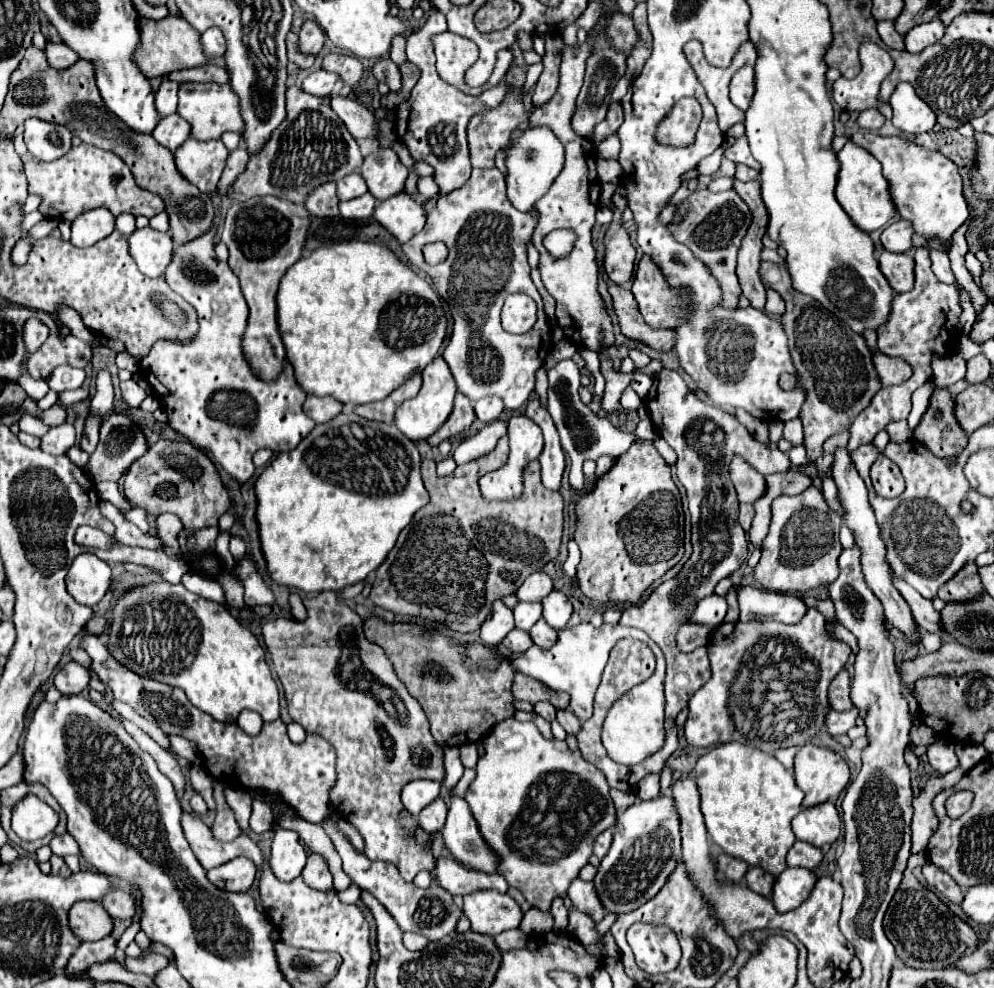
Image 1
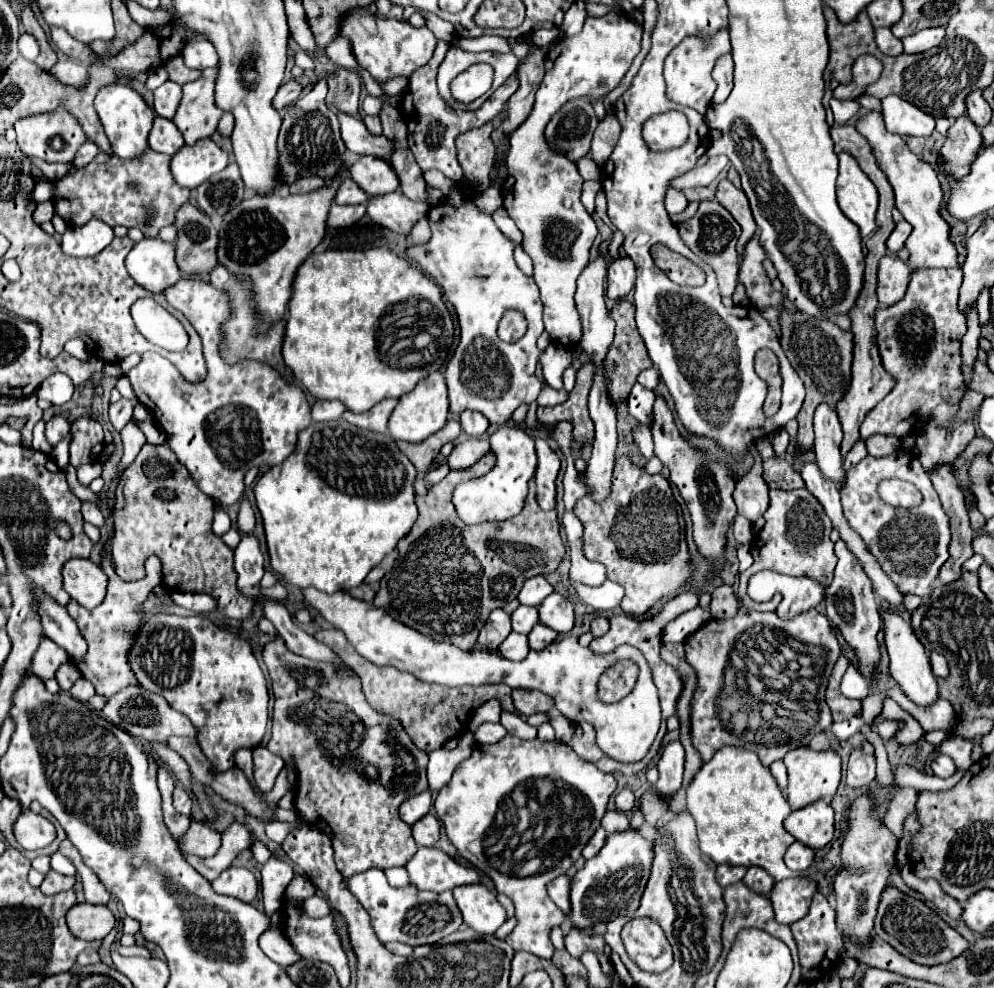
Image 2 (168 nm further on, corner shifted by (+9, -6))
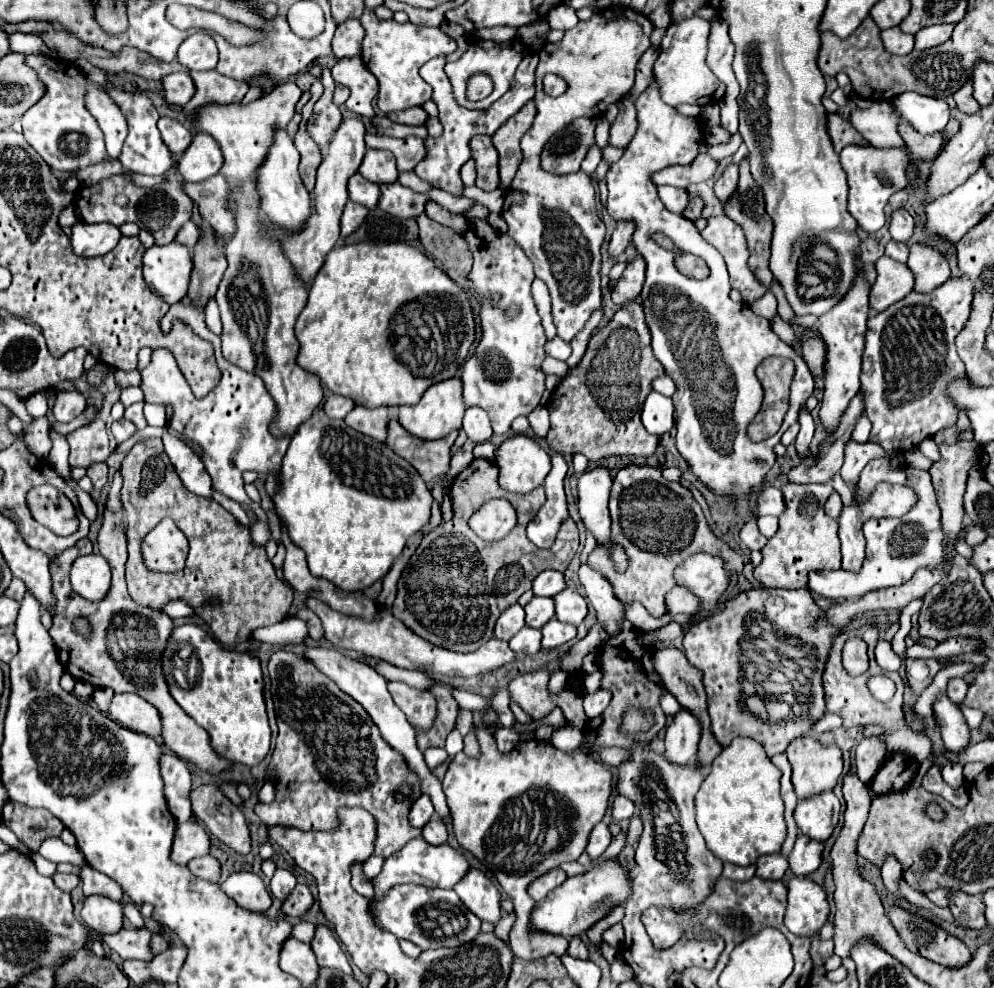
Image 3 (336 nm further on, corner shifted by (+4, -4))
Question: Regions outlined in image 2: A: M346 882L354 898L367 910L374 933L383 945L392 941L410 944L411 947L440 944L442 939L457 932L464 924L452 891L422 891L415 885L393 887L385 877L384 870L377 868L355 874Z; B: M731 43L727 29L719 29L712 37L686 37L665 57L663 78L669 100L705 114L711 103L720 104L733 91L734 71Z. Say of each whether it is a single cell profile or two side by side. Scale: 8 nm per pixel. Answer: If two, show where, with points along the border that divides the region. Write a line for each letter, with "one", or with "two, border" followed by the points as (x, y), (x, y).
A: one
B: two, border (730, 53), (723, 53), (713, 64), (711, 76), (715, 83), (715, 88), (712, 102)

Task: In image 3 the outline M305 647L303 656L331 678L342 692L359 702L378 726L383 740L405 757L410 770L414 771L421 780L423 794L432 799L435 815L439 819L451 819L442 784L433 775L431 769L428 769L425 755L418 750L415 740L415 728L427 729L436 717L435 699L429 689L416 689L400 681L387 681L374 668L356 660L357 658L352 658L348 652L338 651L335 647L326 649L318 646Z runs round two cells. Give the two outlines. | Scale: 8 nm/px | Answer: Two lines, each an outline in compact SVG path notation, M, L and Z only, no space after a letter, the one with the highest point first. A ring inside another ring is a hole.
M318 646L305 647L303 656L313 662L328 678L331 678L342 692L354 698L356 702L359 702L363 706L363 710L370 714L370 718L378 726L383 740L386 740L392 748L395 748L397 752L400 752L405 757L405 762L409 765L410 770L414 771L419 776L419 780L421 780L423 794L430 796L432 799L435 815L439 819L451 819L442 784L433 775L431 769L428 769L425 755L418 750L416 745L415 727L409 724L406 715L396 706L389 689L387 689L386 678L383 678L374 668L367 666L364 662L356 660L357 658L352 658L350 653L338 651L335 647L326 649L323 647L319 648Z
M387 681L387 689L410 725L427 729L434 722L436 704L429 689L416 689L400 681Z

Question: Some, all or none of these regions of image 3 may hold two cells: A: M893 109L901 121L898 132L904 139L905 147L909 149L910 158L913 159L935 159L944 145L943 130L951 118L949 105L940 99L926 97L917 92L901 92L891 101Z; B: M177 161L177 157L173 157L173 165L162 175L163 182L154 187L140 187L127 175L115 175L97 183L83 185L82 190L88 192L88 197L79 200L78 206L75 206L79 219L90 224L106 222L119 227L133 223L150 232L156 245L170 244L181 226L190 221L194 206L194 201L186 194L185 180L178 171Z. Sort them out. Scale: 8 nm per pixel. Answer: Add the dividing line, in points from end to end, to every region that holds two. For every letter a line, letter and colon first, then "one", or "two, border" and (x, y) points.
A: two, border (901, 120), (903, 119), (921, 133), (942, 133)
B: one

